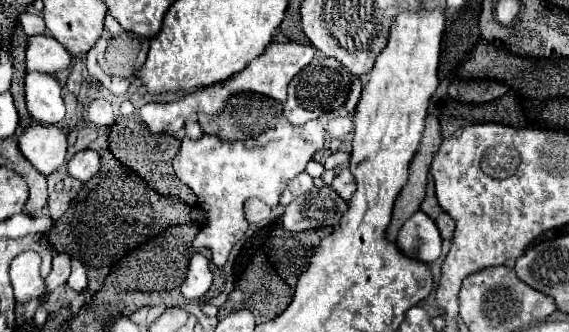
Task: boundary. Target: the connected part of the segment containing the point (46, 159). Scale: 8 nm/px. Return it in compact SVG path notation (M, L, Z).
M34 123L18 135L18 149L42 175L50 175L62 167L66 147L66 133L56 125Z

